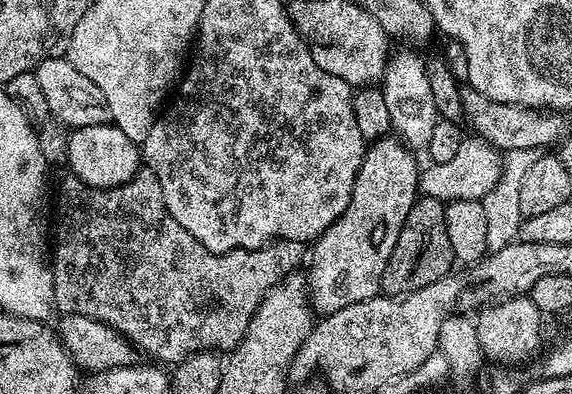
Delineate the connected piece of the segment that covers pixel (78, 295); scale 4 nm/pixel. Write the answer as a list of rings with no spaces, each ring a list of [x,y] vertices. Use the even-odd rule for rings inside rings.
[[[140,167],[130,180],[115,186],[114,188],[92,188],[86,184],[80,183],[76,176],[66,175],[66,180],[62,182],[61,189],[57,192],[57,212],[55,208],[55,243],[51,248],[51,263],[53,265],[53,302],[56,311],[61,314],[72,314],[75,316],[86,316],[92,320],[103,322],[107,326],[111,326],[116,332],[121,333],[134,349],[146,352],[146,357],[152,358],[157,362],[164,362],[166,365],[173,366],[185,359],[185,350],[190,350],[191,332],[185,326],[177,326],[175,322],[171,322],[171,312],[161,312],[165,310],[165,296],[161,292],[165,292],[165,284],[171,288],[177,288],[177,284],[181,286],[181,280],[187,276],[187,270],[195,270],[195,274],[203,276],[209,274],[209,280],[215,282],[219,286],[219,292],[223,294],[227,290],[225,298],[233,298],[233,294],[239,294],[239,300],[233,304],[233,300],[227,302],[227,310],[233,316],[233,336],[227,336],[227,354],[232,352],[234,348],[239,346],[239,342],[245,337],[247,326],[251,322],[251,318],[255,314],[255,310],[263,302],[263,298],[271,291],[271,289],[279,283],[282,278],[289,272],[296,272],[302,267],[301,264],[301,248],[302,241],[299,240],[274,240],[266,242],[261,248],[240,248],[234,252],[215,252],[215,260],[211,260],[203,250],[201,244],[195,238],[191,238],[191,234],[187,234],[187,230],[183,230],[183,226],[179,226],[179,222],[175,222],[175,218],[171,218],[171,214],[165,209],[165,203],[161,197],[161,187],[159,186],[159,178],[155,178],[155,174],[150,168]],[[177,260],[183,264],[183,270],[177,272]]]

